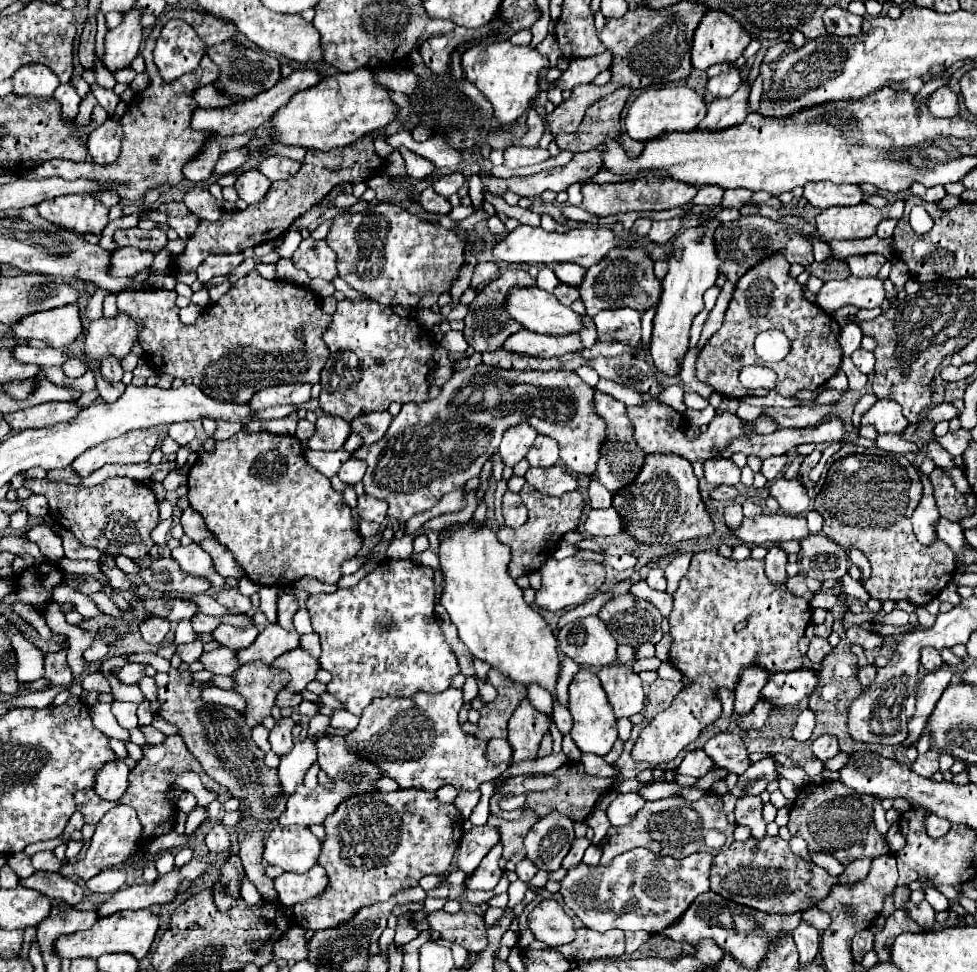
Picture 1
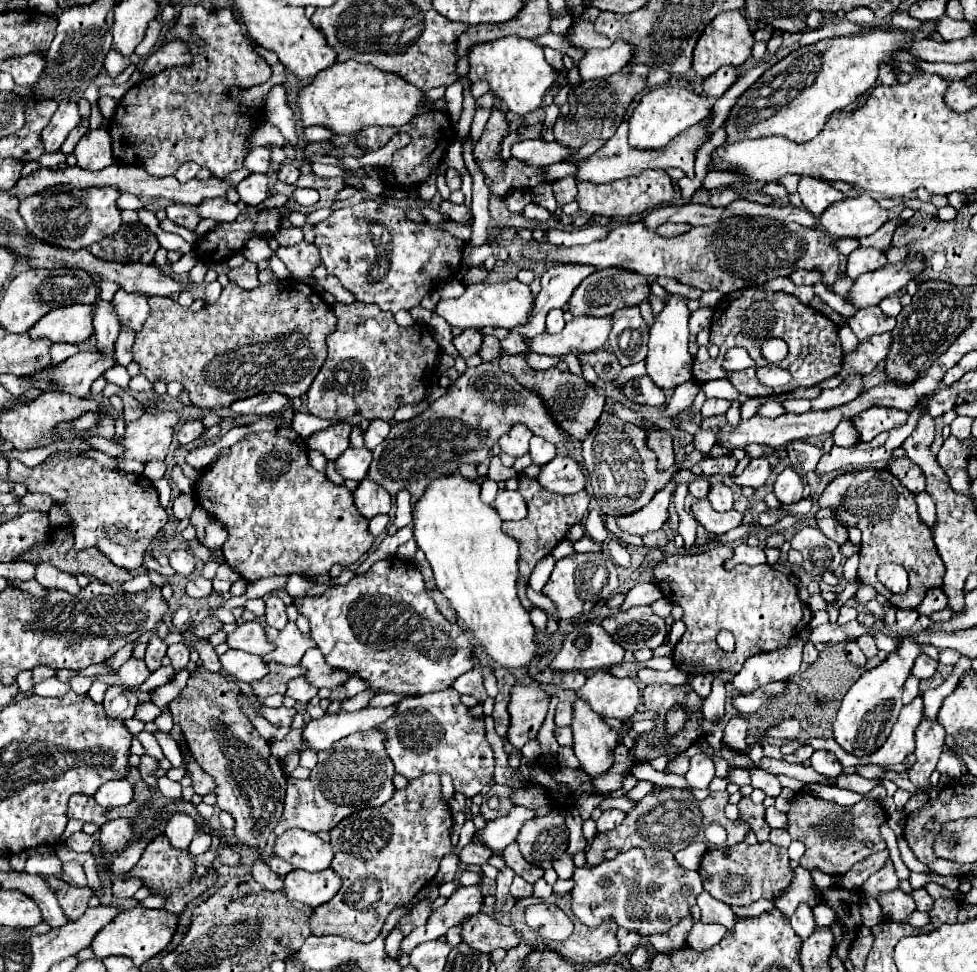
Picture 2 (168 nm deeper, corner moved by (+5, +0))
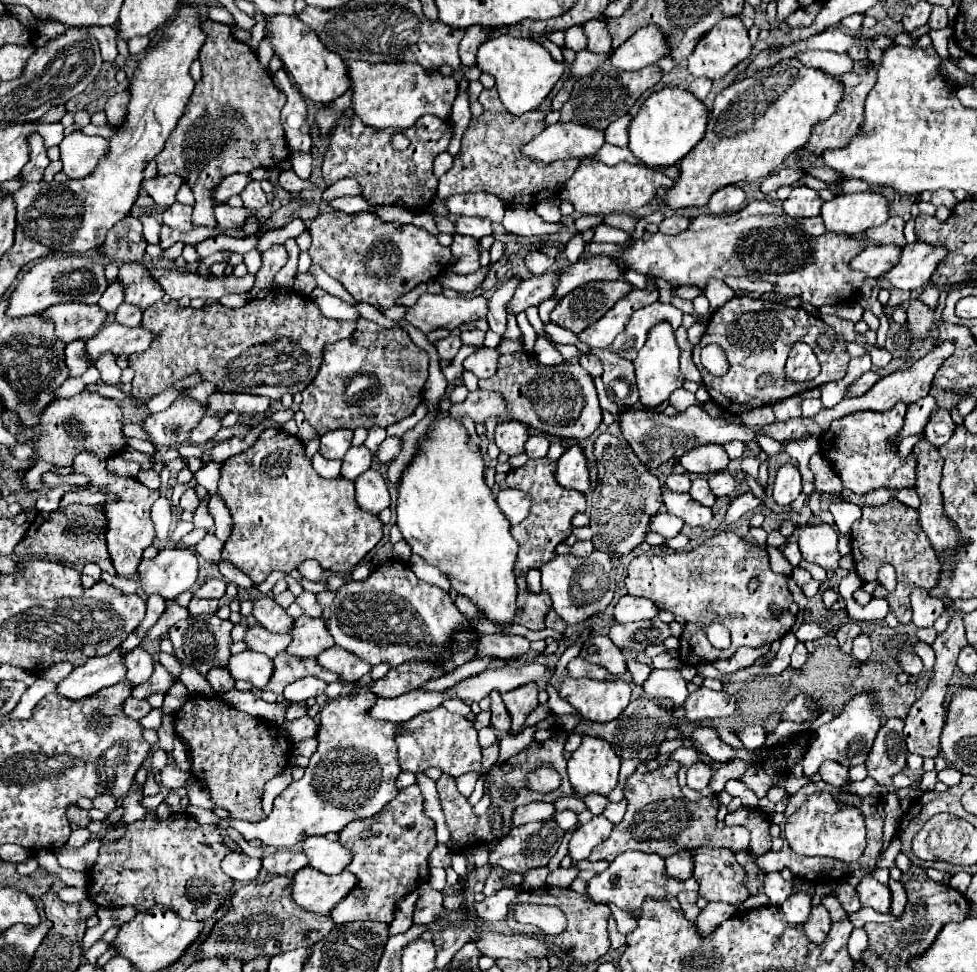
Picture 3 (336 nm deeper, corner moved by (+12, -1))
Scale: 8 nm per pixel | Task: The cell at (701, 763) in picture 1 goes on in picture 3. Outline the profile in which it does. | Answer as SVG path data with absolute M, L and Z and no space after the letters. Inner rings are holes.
M695 762L687 770L687 786L693 790L703 790L709 784L709 778L713 776L711 768L703 762Z

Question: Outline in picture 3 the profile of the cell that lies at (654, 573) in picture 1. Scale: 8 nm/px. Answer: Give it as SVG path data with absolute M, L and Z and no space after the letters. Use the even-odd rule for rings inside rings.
M631 594L621 596L613 608L613 618L617 622L639 622L639 620L653 618L657 614L659 608L653 602L647 602L647 598L637 598Z

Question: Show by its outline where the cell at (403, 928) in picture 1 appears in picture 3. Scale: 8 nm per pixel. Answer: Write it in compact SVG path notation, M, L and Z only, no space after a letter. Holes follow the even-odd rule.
M429 882L421 884L421 888L417 888L417 894L419 898L415 904L413 924L429 924L443 912L443 896Z

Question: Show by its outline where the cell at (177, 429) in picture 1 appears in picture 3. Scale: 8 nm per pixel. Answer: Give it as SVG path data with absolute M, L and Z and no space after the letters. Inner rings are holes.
M205 416L191 432L189 432L189 444L203 444L207 442L217 430L221 428L217 416Z

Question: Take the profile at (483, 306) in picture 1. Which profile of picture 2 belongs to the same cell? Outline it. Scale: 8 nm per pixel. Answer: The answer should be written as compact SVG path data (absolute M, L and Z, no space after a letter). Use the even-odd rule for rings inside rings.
M466 329L458 337L454 337L454 347L460 351L460 355L464 359L472 357L474 353L478 353L480 351L480 343L482 343L482 335L476 329Z

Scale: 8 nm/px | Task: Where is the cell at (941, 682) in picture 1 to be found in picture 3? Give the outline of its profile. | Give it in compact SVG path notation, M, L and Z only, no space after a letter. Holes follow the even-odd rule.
M889 718L877 732L875 744L867 756L867 772L883 786L891 786L891 776L905 768L907 746L903 740L903 720Z

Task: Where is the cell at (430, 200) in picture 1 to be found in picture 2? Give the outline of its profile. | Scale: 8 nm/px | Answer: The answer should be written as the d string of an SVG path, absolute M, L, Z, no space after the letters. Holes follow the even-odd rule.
M442 201L440 211L442 211L448 219L452 219L452 221L456 221L456 223L472 225L472 213L470 213L470 209L468 209L466 205L454 205L454 203Z

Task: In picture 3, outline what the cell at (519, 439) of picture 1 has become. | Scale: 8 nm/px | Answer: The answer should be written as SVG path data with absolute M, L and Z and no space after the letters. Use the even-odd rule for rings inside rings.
M517 420L497 424L497 428L495 428L495 444L507 456L521 454L527 438L529 438L529 428Z

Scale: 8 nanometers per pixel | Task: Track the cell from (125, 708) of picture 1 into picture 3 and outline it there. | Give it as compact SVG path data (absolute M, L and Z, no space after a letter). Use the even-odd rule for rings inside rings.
M151 708L151 712L149 712L145 718L141 718L139 724L141 724L143 728L159 728L159 724L161 724L161 716L163 716L161 710Z

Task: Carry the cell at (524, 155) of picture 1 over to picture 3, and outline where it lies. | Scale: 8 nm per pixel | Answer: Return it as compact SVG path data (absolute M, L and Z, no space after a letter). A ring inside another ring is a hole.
M581 124L547 126L539 136L521 148L523 156L539 162L555 162L567 158L587 158L603 146L603 132Z

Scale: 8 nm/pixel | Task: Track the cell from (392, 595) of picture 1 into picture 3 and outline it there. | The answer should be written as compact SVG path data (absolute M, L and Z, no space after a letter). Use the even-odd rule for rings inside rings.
M389 560L381 566L377 566L369 578L351 582L341 586L339 590L329 590L317 594L317 600L321 604L321 618L325 620L325 626L329 634L335 640L335 646L355 654L363 662L375 666L381 662L387 662L391 668L397 668L399 664L407 660L423 660L427 664L437 664L445 674L461 668L463 664L483 658L483 656L495 656L495 658L506 659L525 654L530 648L530 641L521 635L491 634L491 636L477 636L475 644L469 644L465 650L457 648L453 642L453 636L465 628L465 616L457 610L457 606L451 600L451 594L419 580L409 566L403 566L399 560Z

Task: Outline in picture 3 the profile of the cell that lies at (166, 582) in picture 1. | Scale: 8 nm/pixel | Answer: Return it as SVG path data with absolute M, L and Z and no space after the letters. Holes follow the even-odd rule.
M211 578L211 580L205 580L205 584L199 590L195 590L193 596L197 596L197 598L221 598L225 594L225 586L227 586L227 582Z

